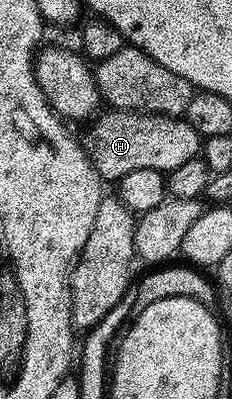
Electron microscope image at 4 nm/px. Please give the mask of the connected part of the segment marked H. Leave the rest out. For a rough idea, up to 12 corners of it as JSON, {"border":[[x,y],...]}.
{"border":[[108,109],[82,135],[100,179],[201,154],[182,117]]}

